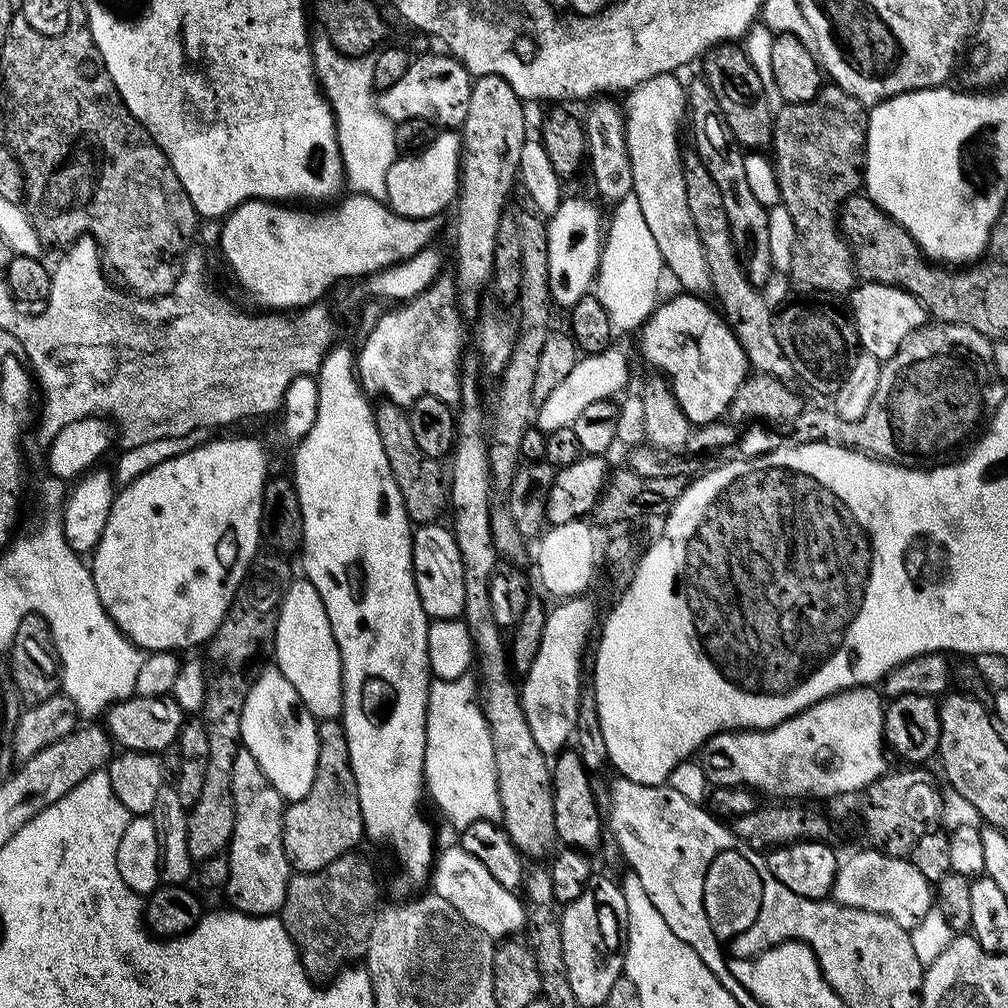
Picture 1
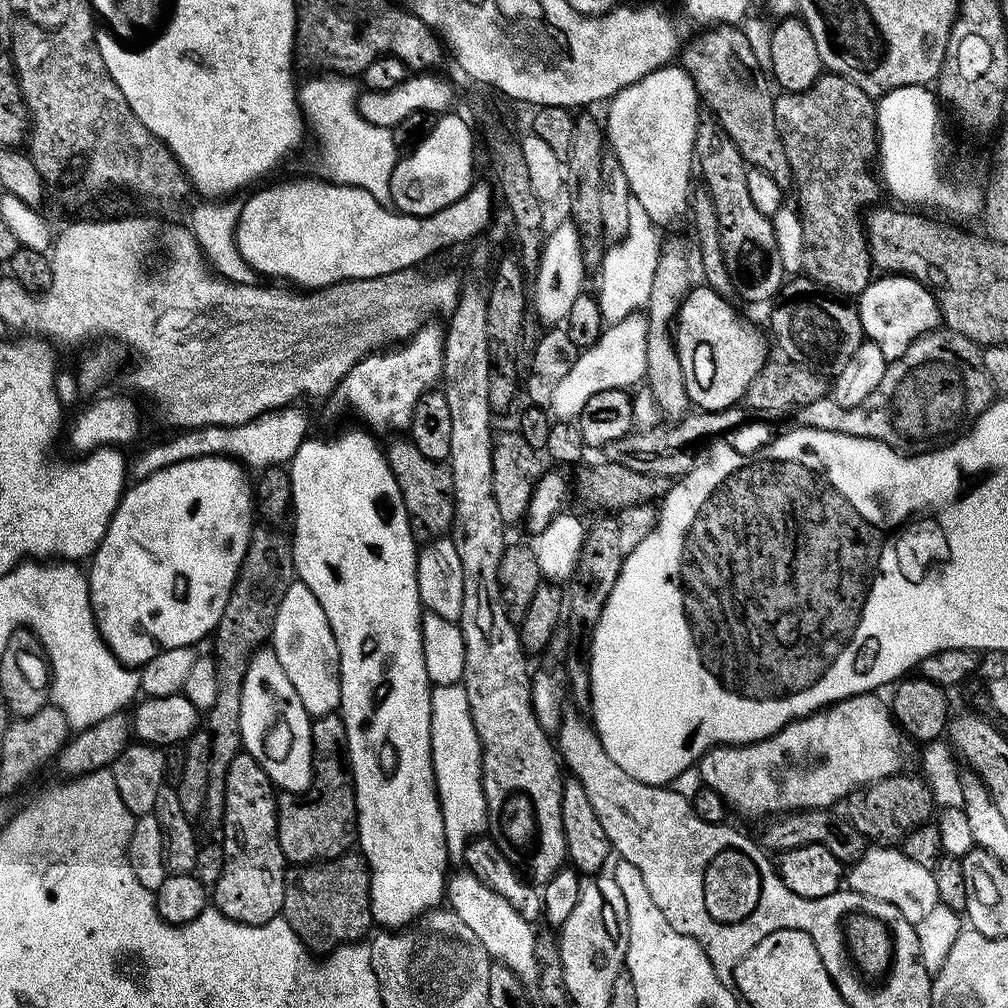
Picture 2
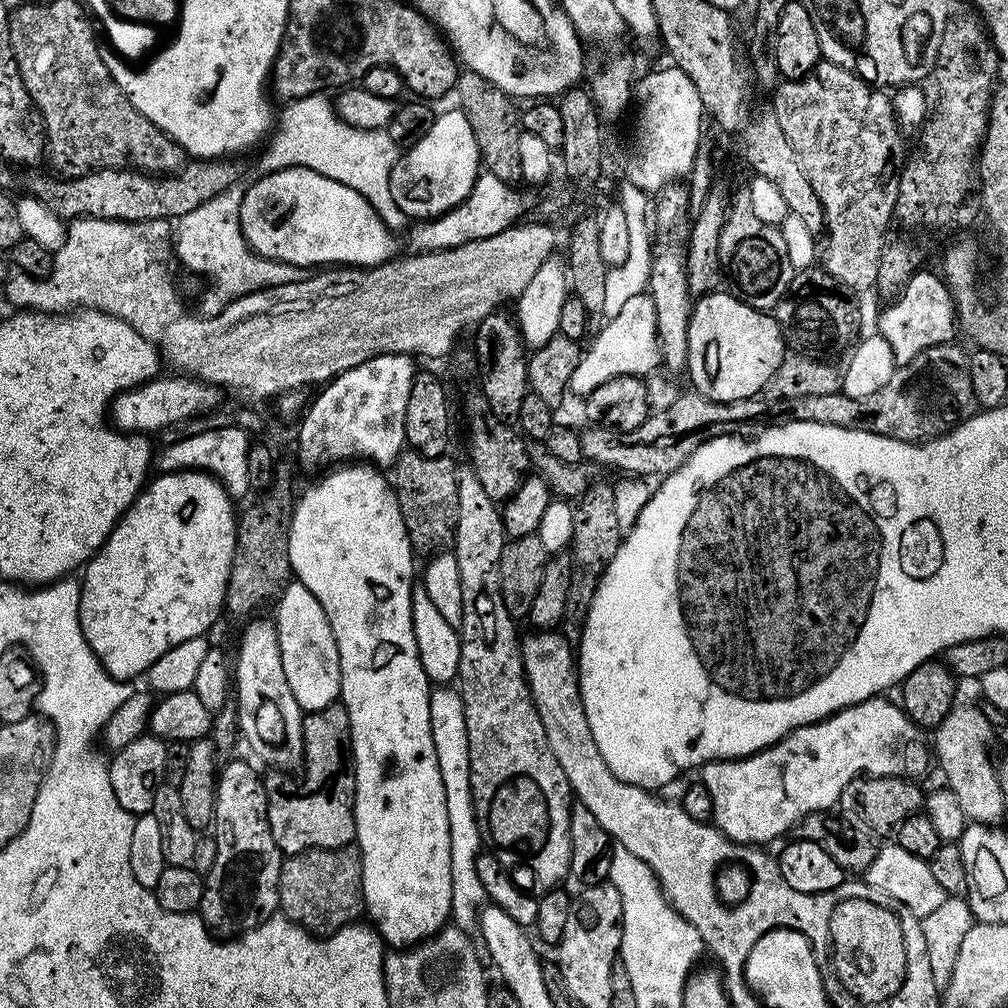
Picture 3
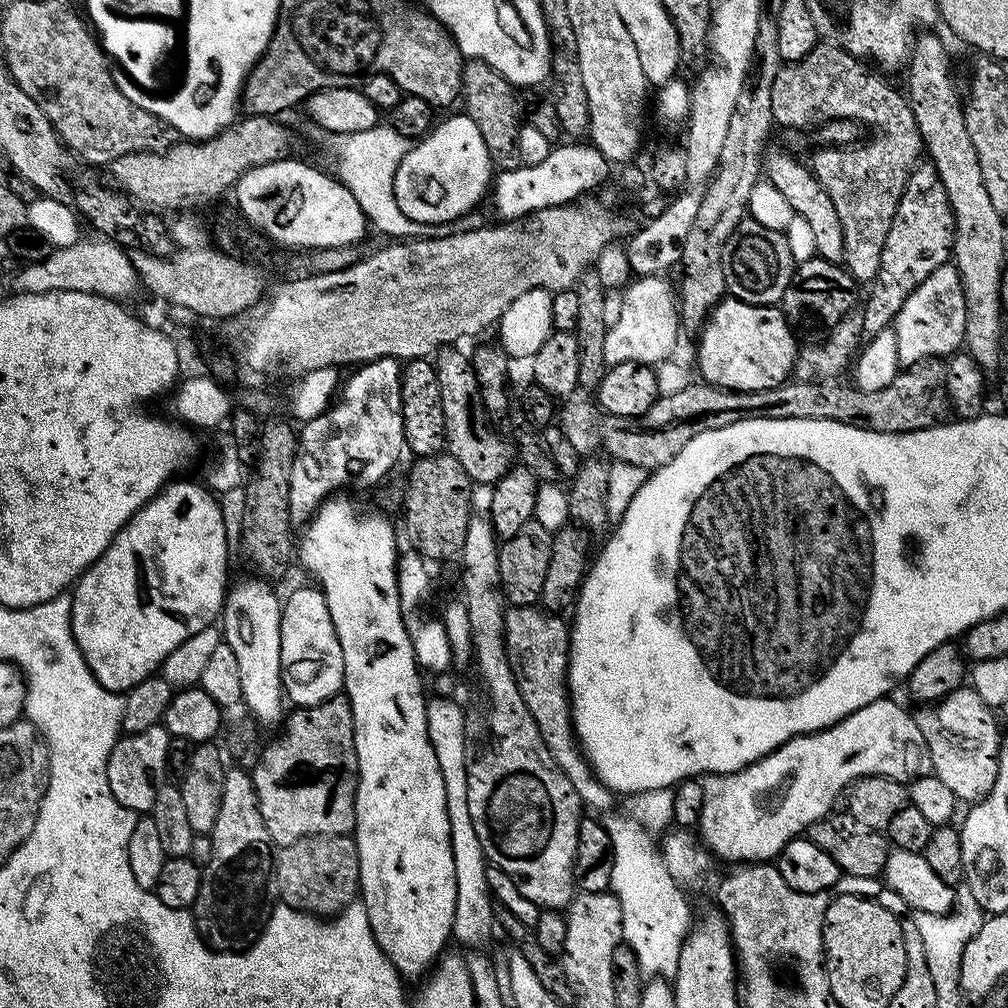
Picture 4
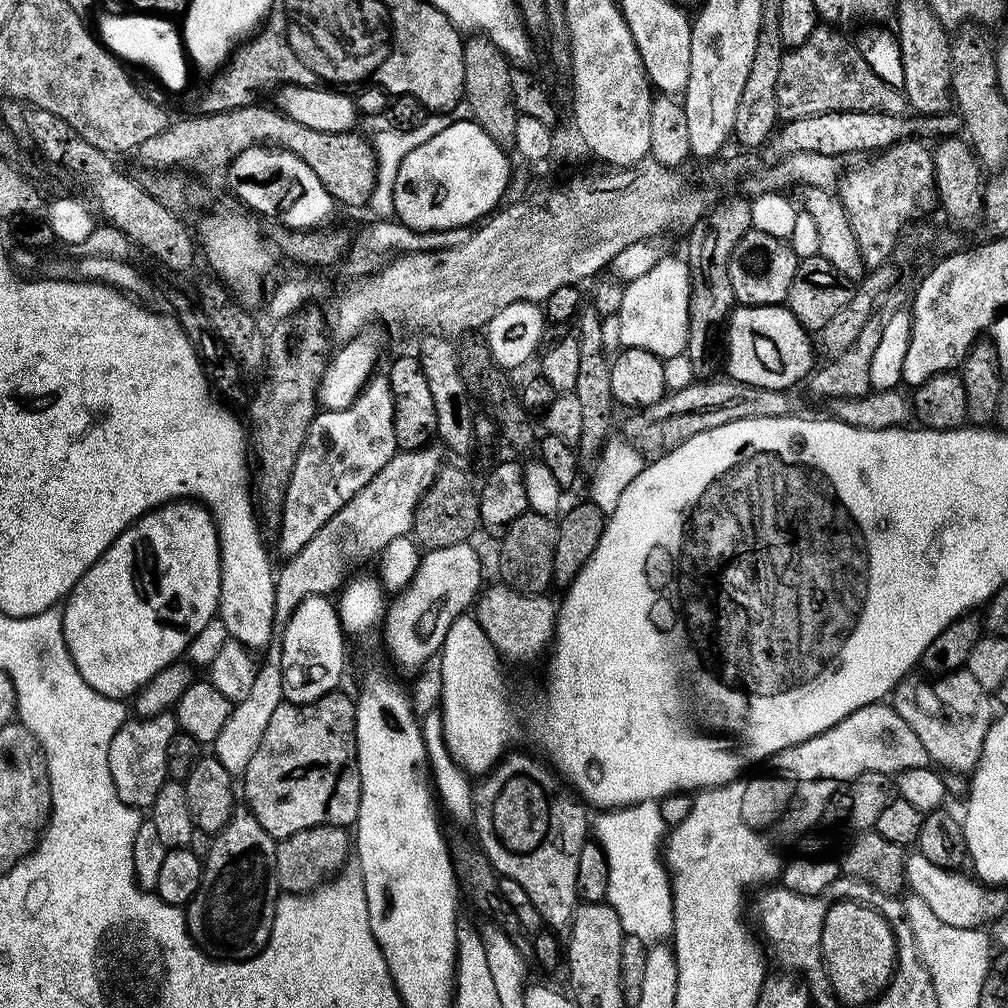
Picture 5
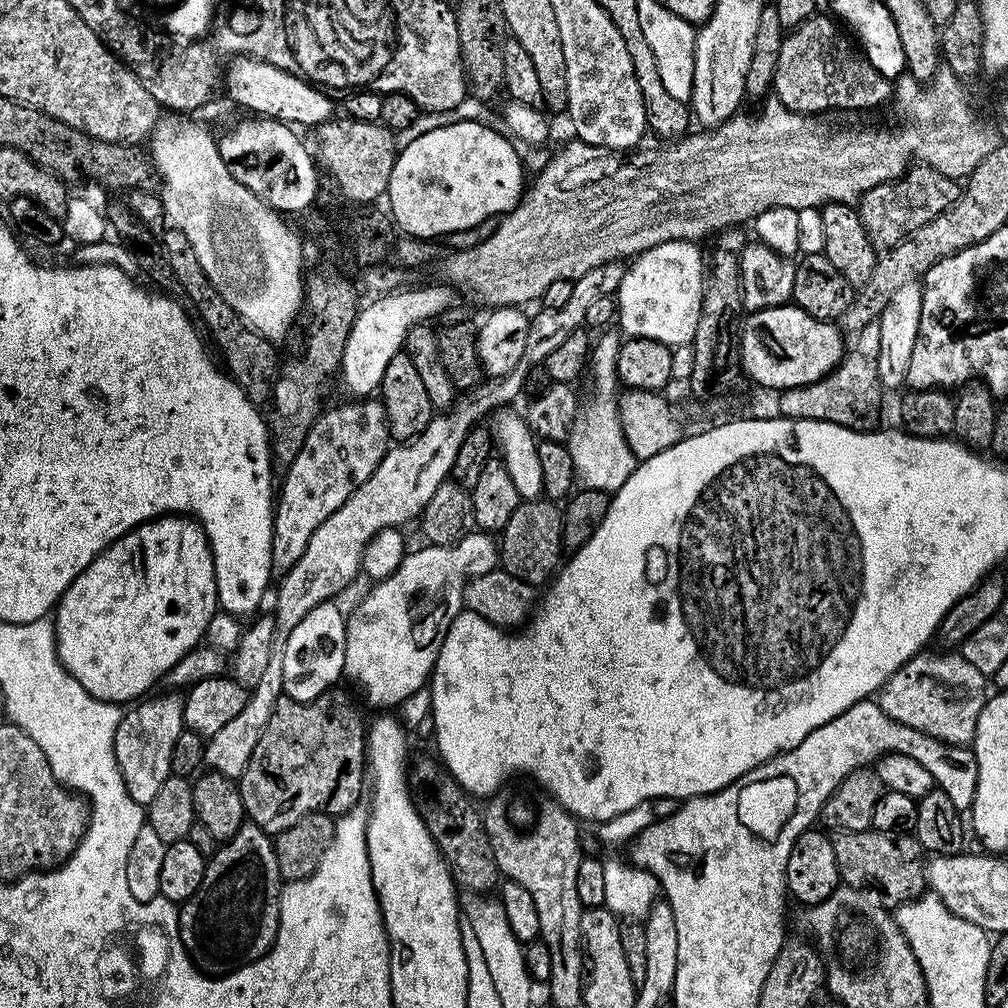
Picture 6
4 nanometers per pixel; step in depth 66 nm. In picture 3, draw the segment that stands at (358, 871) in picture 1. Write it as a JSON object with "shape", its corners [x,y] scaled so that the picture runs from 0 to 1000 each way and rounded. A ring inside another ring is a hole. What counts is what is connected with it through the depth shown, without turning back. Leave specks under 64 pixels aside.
{"shape":[[[307,841],[305,845],[285,850],[277,858],[276,864],[277,904],[303,925],[314,931],[324,931],[346,920],[356,905],[358,908],[359,863],[356,841]]]}

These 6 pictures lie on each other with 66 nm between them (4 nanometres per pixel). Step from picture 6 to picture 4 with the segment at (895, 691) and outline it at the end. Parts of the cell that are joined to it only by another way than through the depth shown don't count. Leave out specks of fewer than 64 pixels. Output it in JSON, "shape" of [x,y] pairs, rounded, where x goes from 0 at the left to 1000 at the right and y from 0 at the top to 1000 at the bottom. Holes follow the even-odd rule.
{"shape":[[[953,681],[936,694],[917,700],[908,707],[915,732],[923,744],[925,766],[938,776],[949,795],[971,796],[979,790],[988,775],[988,759],[994,731],[988,719],[989,707],[962,681]]]}

